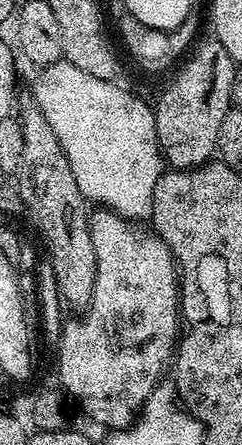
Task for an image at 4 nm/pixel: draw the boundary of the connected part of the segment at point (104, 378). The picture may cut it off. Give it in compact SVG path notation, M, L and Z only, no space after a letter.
M96 209L90 215L90 233L94 241L94 257L96 258L96 276L94 277L96 298L93 300L92 311L89 312L87 320L82 325L74 325L70 321L64 325L64 331L61 334L61 337L64 338L61 371L63 371L64 381L68 387L71 387L72 391L79 395L81 401L88 407L88 411L92 412L97 428L119 429L131 426L135 422L145 401L150 397L150 393L154 393L154 389L165 378L164 370L167 367L169 370L170 364L173 362L174 352L178 346L178 336L182 331L182 316L180 314L180 285L182 280L178 274L176 258L172 256L170 249L159 239L156 232L147 226L136 221L122 219L115 211Z

